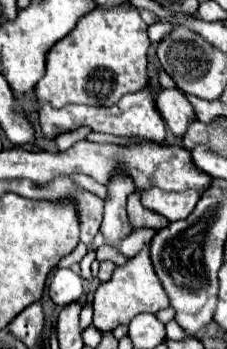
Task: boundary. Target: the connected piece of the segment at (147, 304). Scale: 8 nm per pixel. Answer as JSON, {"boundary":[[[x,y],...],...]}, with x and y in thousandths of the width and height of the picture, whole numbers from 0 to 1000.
{"boundary":[[[634,702],[626,719],[564,742],[555,759],[529,759],[502,771],[485,805],[441,811],[441,822],[414,840],[414,937],[441,948],[493,948],[520,931],[564,931],[573,914],[590,914],[617,897],[696,897],[705,885],[731,885],[749,874],[749,857],[731,851],[731,834],[714,828],[714,811],[696,805],[696,788],[678,782],[670,748],[661,748],[661,702]]]}

